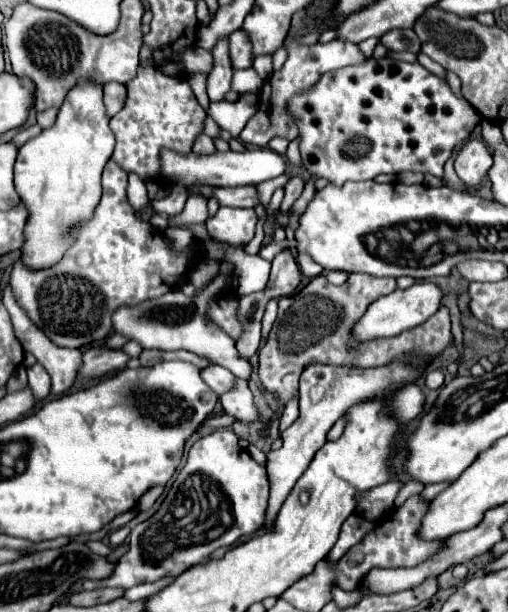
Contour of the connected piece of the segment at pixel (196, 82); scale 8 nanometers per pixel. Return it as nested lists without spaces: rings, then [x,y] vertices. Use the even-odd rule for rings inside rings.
[[[190,74],[188,84],[192,86],[194,96],[196,96],[196,100],[200,102],[200,106],[208,112],[208,104],[210,104],[210,100],[208,100],[208,96],[206,96],[206,74]]]

